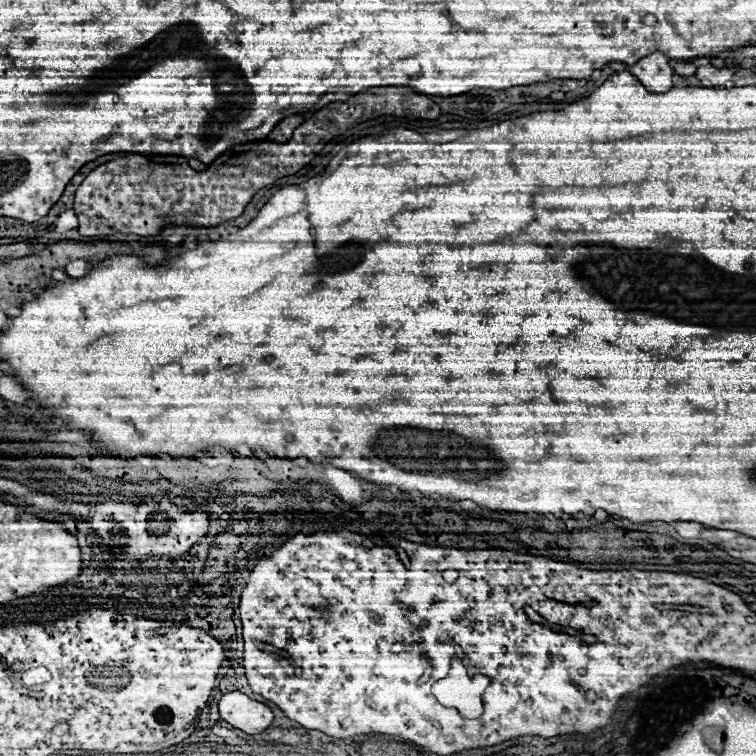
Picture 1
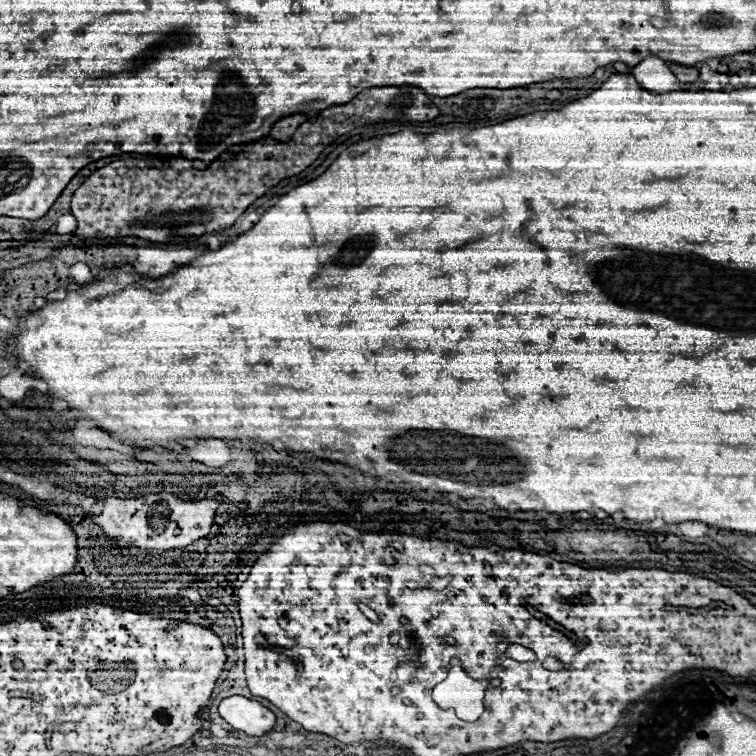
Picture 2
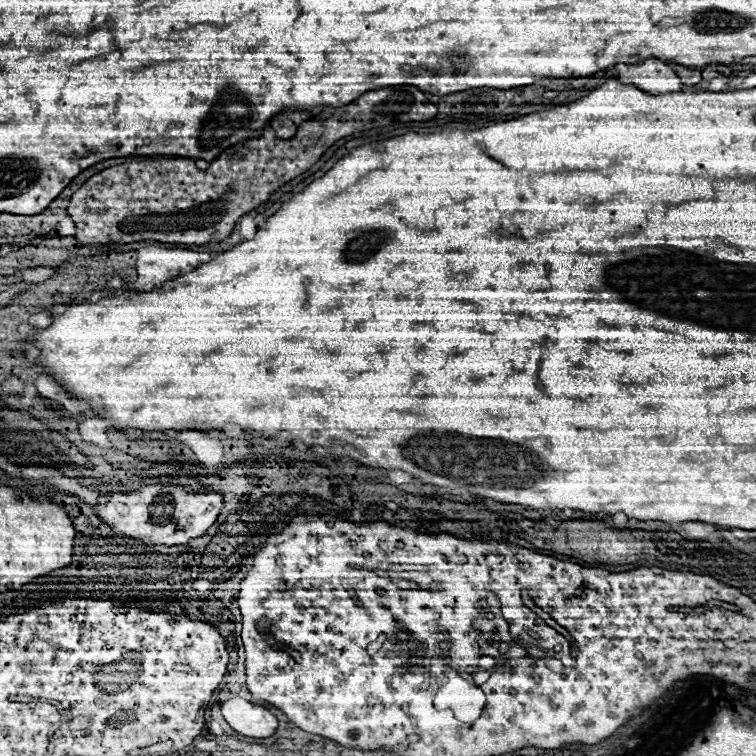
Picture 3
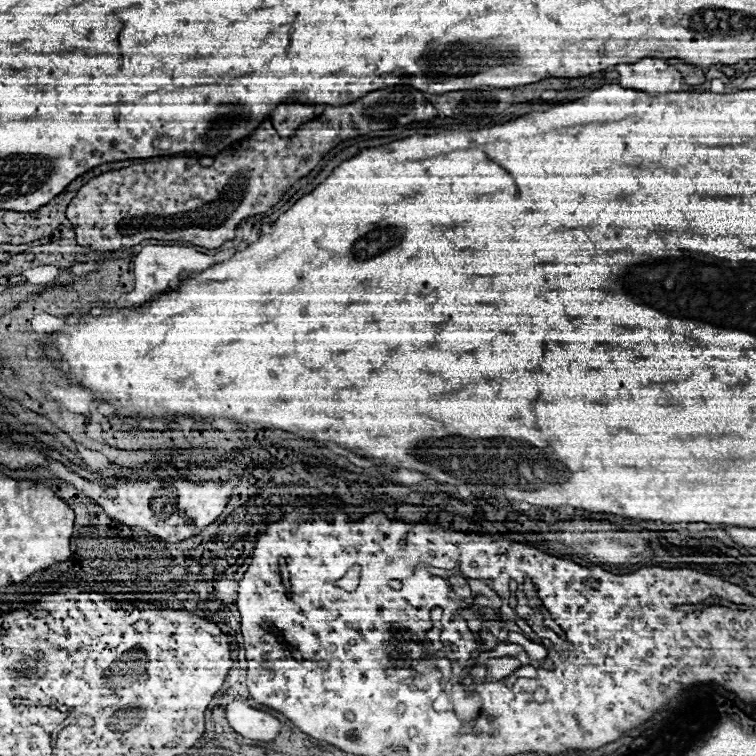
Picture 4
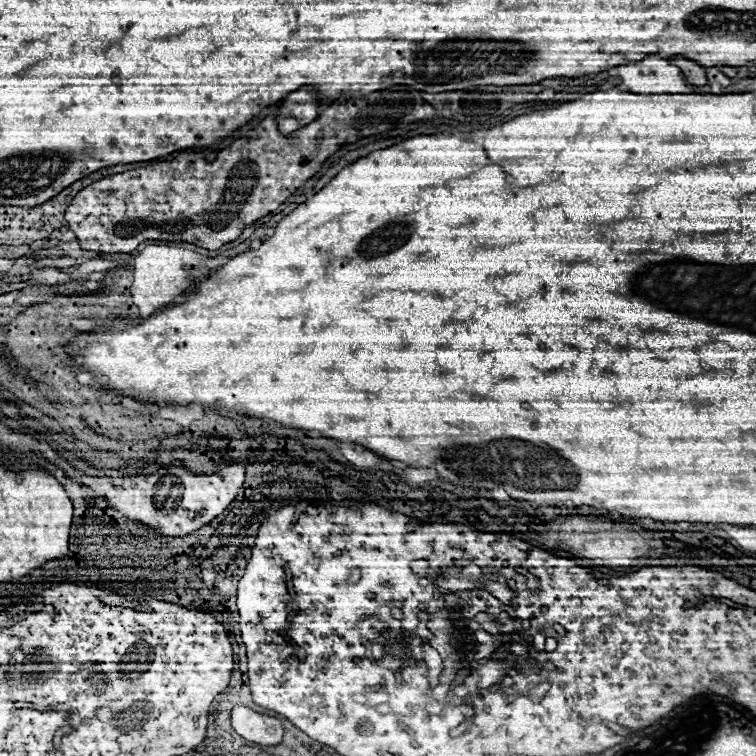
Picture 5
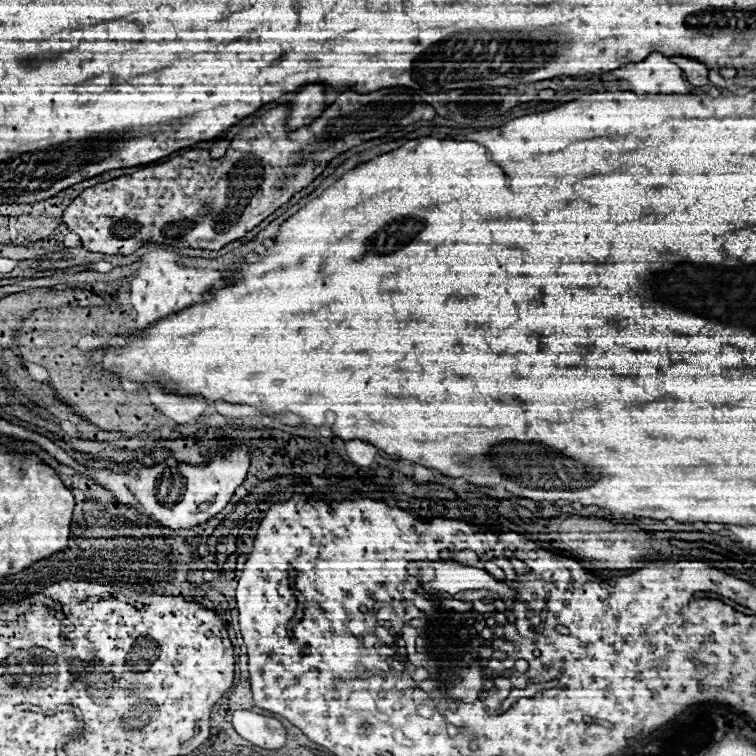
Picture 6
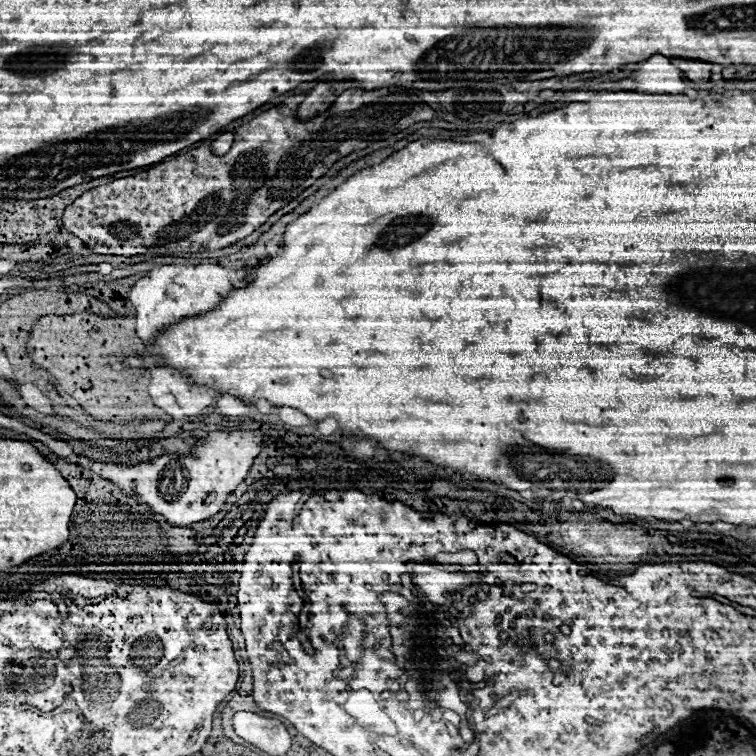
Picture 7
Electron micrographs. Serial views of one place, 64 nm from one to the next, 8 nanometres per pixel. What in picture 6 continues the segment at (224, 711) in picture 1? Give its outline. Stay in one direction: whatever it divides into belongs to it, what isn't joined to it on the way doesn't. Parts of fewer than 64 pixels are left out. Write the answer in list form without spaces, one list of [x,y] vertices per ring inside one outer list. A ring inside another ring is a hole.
[[[236,710],[232,714],[232,724],[234,730],[254,746],[266,750],[280,750],[286,744],[286,730],[276,718],[260,716],[252,710]]]

